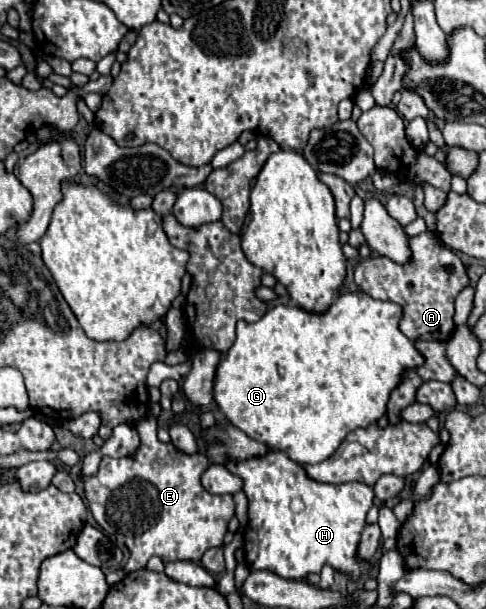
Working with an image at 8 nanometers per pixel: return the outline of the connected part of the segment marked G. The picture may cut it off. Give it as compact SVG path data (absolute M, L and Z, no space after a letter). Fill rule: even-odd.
M345 292L345 294L339 294L335 298L335 302L325 312L309 312L309 310L305 310L301 306L295 306L295 304L291 304L291 306L277 304L261 320L257 320L253 324L249 324L245 320L239 320L237 322L237 340L231 346L231 350L227 352L225 360L217 368L215 402L217 402L219 412L225 414L227 420L233 426L237 426L239 430L243 430L249 438L285 452L291 460L295 460L299 464L317 464L317 462L327 460L329 456L333 456L333 452L339 448L341 440L349 432L353 432L355 428L367 428L367 424L375 424L379 418L385 416L387 396L391 394L391 388L395 388L395 384L399 384L399 376L403 376L403 368L419 368L423 364L423 356L415 348L415 342L411 338L403 336L403 332L399 330L401 316L403 316L403 310L395 302L373 300L365 292Z

